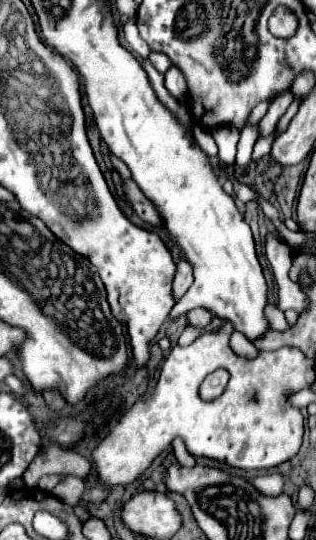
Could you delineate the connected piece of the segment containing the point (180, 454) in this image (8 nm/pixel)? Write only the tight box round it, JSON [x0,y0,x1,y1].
[172,441,196,467]

